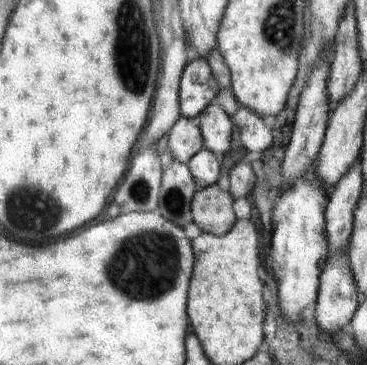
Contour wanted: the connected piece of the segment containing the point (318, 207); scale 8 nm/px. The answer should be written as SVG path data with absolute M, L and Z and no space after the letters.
M316 164L294 184L294 188L279 194L272 213L273 250L271 262L279 276L278 304L283 316L291 322L299 320L307 306L316 304L319 278L328 260L328 236L324 210L328 200L316 176Z

